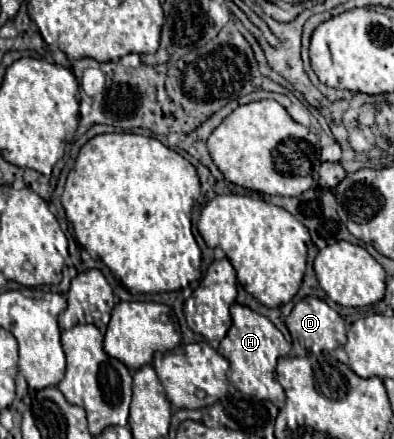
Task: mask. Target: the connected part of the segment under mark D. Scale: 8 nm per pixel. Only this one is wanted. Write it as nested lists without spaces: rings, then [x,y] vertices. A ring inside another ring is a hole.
[[[318,298],[300,300],[286,318],[286,326],[294,345],[307,353],[310,348],[312,354],[326,354],[346,344],[342,316]]]

